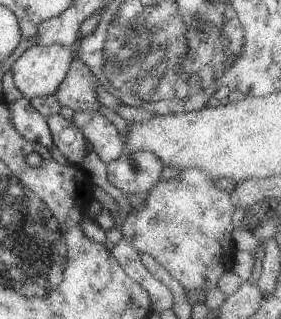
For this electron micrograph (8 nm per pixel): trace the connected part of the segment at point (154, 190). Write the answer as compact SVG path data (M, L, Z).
M196 169L181 170L172 178L161 179L148 191L147 196L138 207L133 208L119 228L122 237L129 245L132 245L140 255L151 255L153 259L163 265L184 287L186 291L191 289L207 291L217 287L217 280L230 271L234 264L236 245L233 241L232 231L235 229L232 215L236 207L230 200L230 195L217 188L214 180Z

